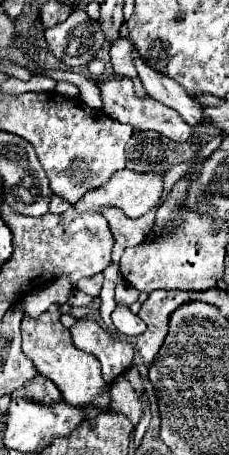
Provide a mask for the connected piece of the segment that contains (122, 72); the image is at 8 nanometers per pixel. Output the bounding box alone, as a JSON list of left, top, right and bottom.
[110,38,146,98]

